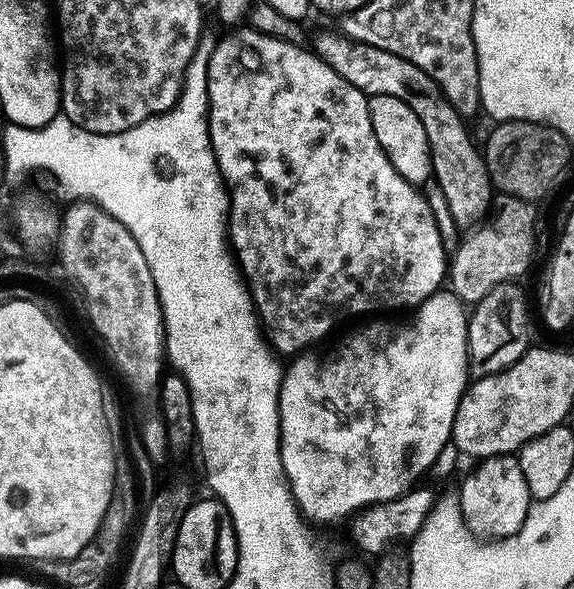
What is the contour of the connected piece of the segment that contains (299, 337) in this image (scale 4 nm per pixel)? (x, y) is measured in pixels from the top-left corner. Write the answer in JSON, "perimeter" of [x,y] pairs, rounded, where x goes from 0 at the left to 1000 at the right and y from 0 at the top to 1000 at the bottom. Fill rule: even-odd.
{"perimeter":[[[420,46],[416,51],[399,53],[404,54],[399,61],[390,61],[385,68],[378,66],[366,92],[366,105],[362,107],[362,226],[366,228],[366,241],[369,243],[369,260],[376,263],[376,280],[383,284],[383,297],[401,341],[397,348],[397,404],[401,419],[408,430],[408,440],[437,494],[451,542],[456,545],[458,555],[470,572],[472,589],[479,593],[483,599],[509,598],[507,601],[523,601],[531,594],[542,593],[537,589],[542,587],[544,577],[561,576],[591,543],[599,543],[605,537],[627,537],[632,530],[655,530],[648,533],[662,533],[667,531],[662,530],[667,523],[711,523],[709,526],[723,526],[732,521],[732,514],[737,509],[747,509],[758,496],[768,494],[772,482],[767,480],[770,480],[772,475],[775,480],[777,475],[774,407],[767,402],[767,387],[760,382],[758,370],[753,368],[746,355],[739,353],[733,340],[723,328],[726,324],[709,306],[704,306],[693,297],[679,275],[679,268],[666,255],[666,248],[652,228],[648,195],[641,185],[643,165],[636,163],[631,153],[610,146],[610,139],[603,139],[603,132],[596,132],[587,122],[575,119],[575,112],[568,112],[568,105],[556,102],[549,87],[537,85],[537,88],[528,88],[519,76],[507,75],[502,68],[486,68],[481,61],[465,61],[463,56],[444,54],[439,48],[423,48],[425,46]]]}

